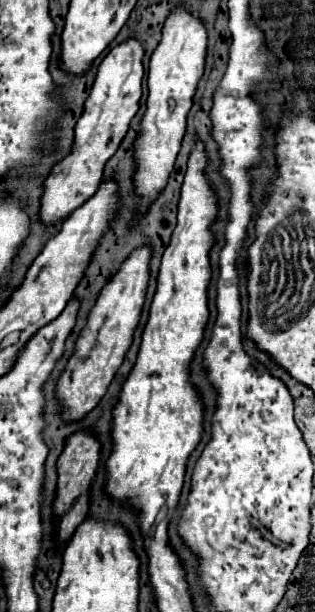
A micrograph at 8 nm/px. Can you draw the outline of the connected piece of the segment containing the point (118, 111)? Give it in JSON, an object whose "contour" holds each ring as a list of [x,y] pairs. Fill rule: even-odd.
{"contour":[[[129,37],[117,47],[113,47],[99,65],[93,89],[89,93],[89,99],[85,101],[85,111],[75,127],[73,151],[51,171],[45,181],[45,193],[41,197],[41,219],[47,225],[55,225],[67,219],[81,203],[85,203],[97,191],[103,179],[105,161],[117,151],[121,139],[129,129],[129,121],[139,109],[143,55],[143,43],[137,37]]]}

